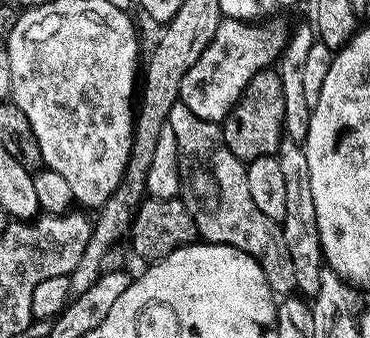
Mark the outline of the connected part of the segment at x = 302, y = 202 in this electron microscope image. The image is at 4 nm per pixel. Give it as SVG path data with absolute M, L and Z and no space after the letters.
M290 138L280 143L276 154L281 166L282 177L285 178L286 217L280 220L286 249L294 266L296 291L306 299L316 296L324 270L323 256L320 253L320 238L317 233L316 214L310 192L310 173L306 169L306 155L303 146Z

